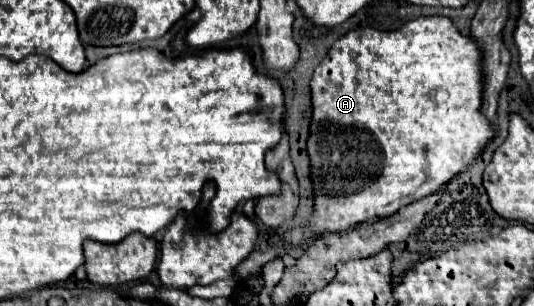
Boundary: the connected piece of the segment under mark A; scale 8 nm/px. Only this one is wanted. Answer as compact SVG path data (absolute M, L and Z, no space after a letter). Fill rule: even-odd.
M420 16L416 20L410 20L402 24L398 30L382 32L376 28L356 28L344 34L334 42L328 56L320 62L320 66L314 70L312 82L312 126L310 126L310 138L308 138L308 154L312 162L312 184L316 192L314 200L314 214L310 222L302 228L296 228L292 232L292 242L300 242L302 238L308 238L312 232L340 232L354 228L360 222L374 222L378 218L392 216L400 208L422 200L424 196L430 196L438 192L444 184L448 184L454 176L466 172L478 156L486 150L486 146L496 138L496 130L488 122L488 118L480 112L482 108L482 94L484 94L484 74L482 74L482 50L478 44L466 36L462 36L450 18L444 16Z

